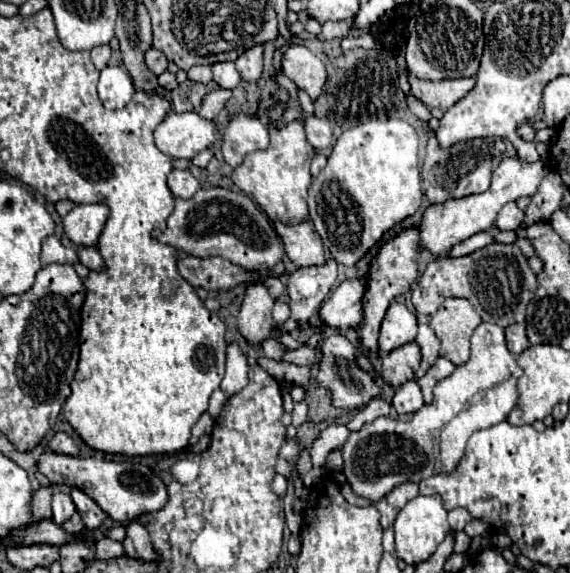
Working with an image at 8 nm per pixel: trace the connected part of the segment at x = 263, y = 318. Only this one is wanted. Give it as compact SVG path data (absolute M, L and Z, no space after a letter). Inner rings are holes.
M263 283L247 287L241 311L239 311L239 333L249 345L261 345L273 329L273 309L275 299L267 293Z

